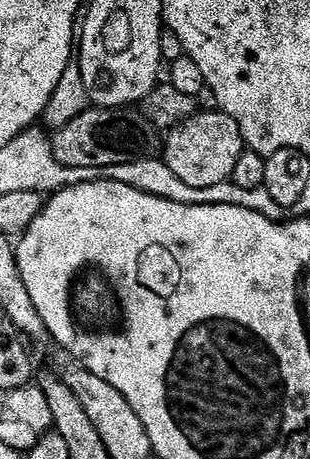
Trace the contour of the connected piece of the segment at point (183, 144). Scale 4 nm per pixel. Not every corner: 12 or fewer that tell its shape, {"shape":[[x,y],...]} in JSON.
{"shape":[[200,110],[166,132],[161,158],[185,185],[230,180],[237,121]]}

